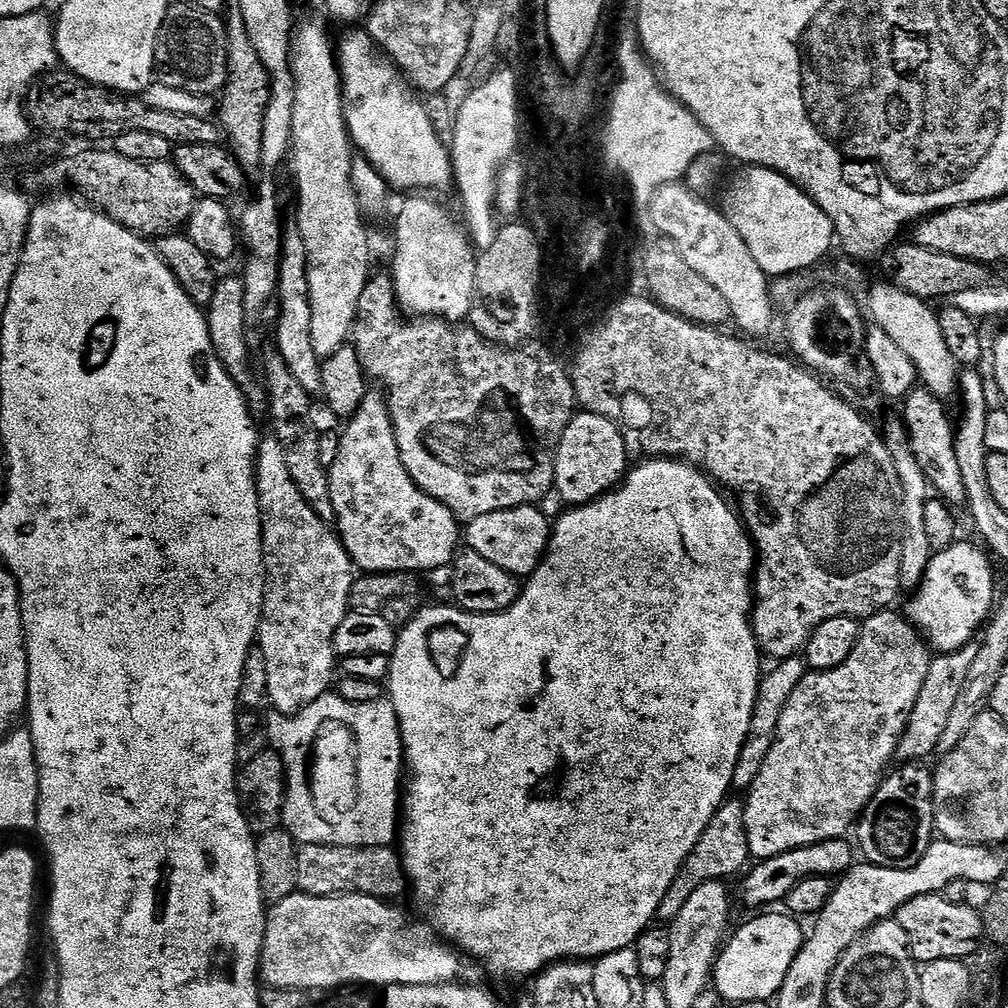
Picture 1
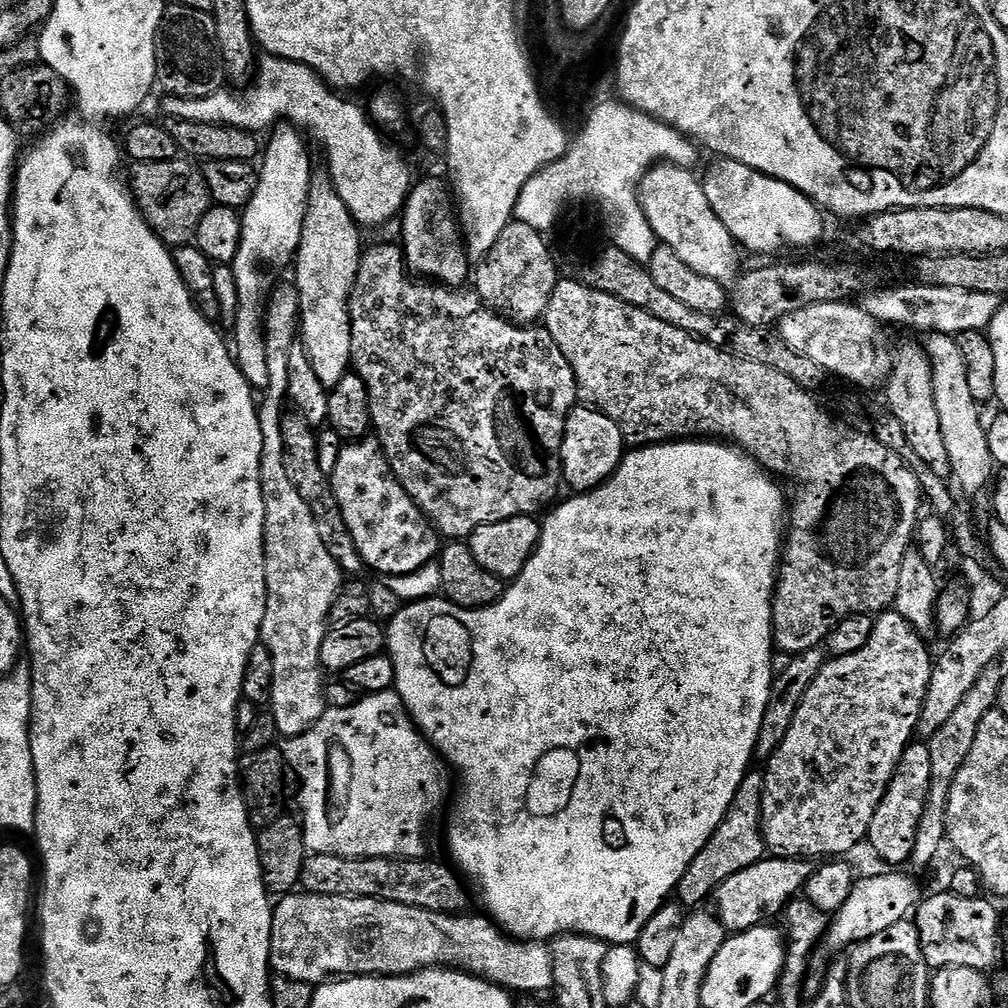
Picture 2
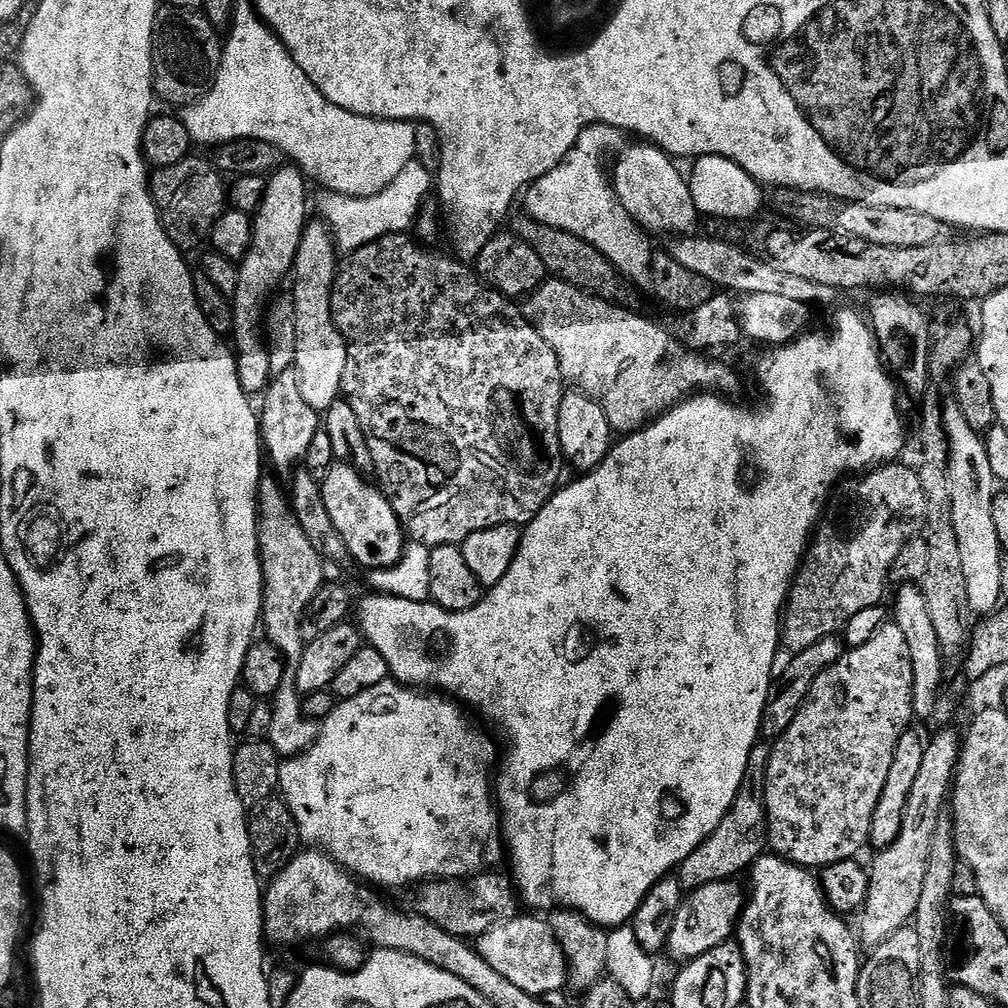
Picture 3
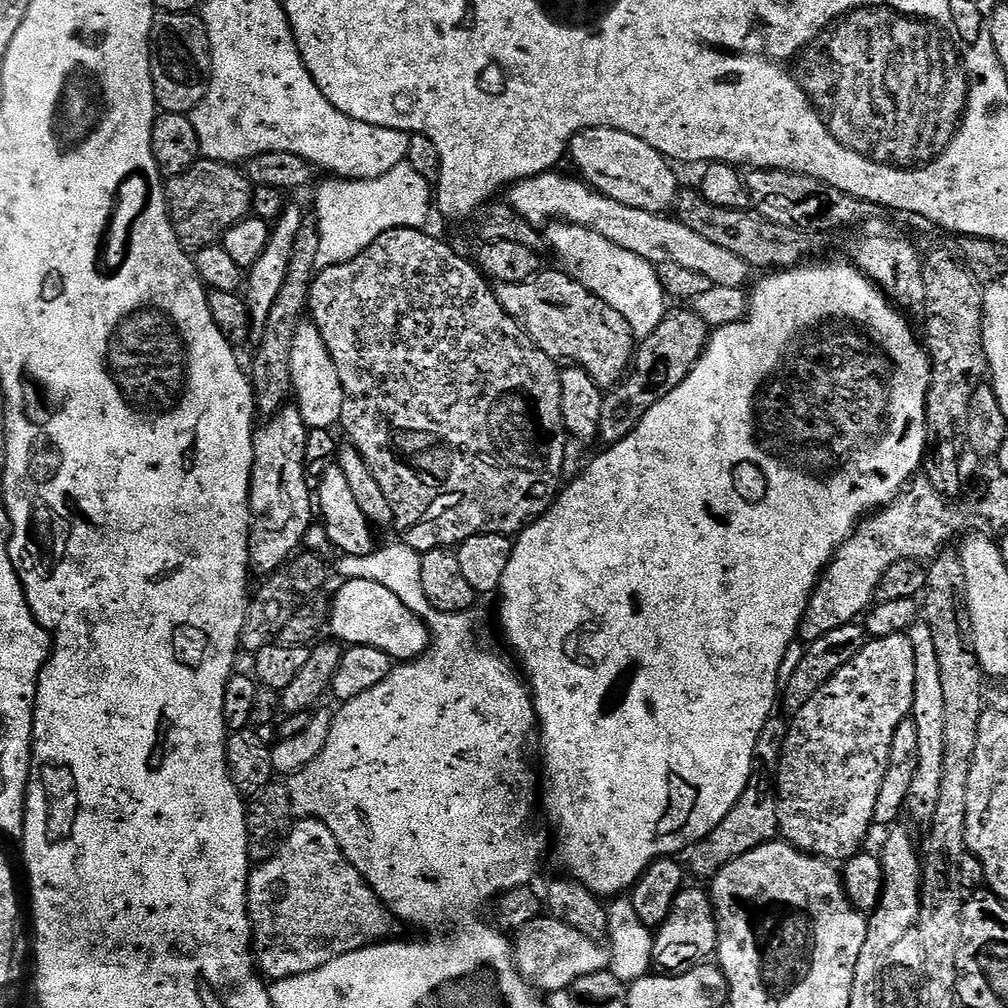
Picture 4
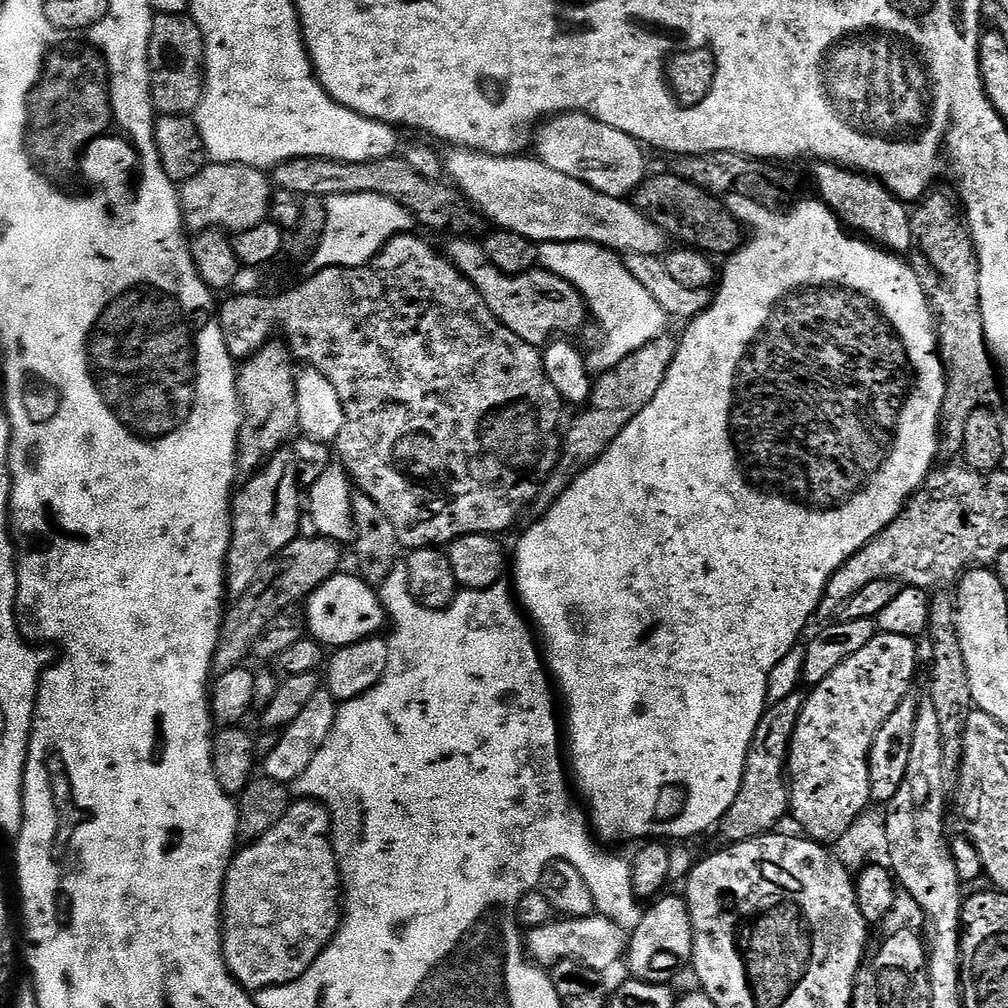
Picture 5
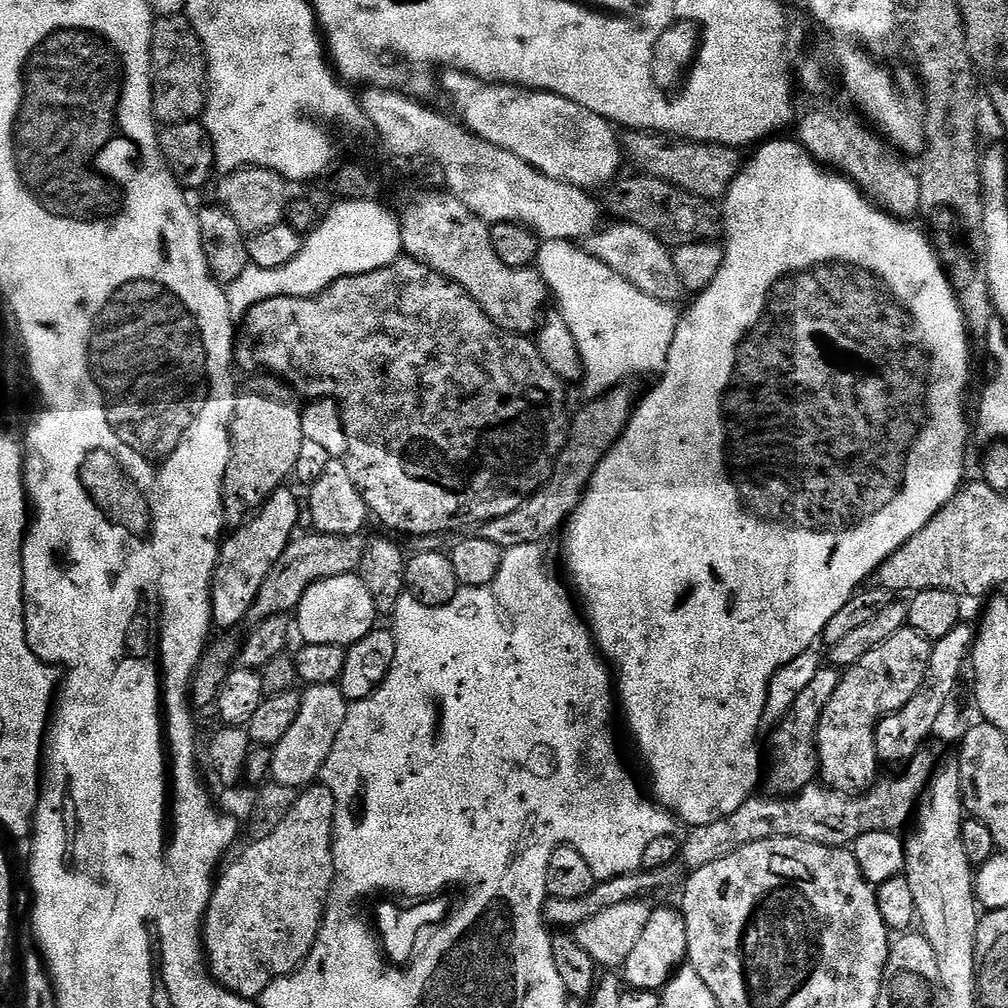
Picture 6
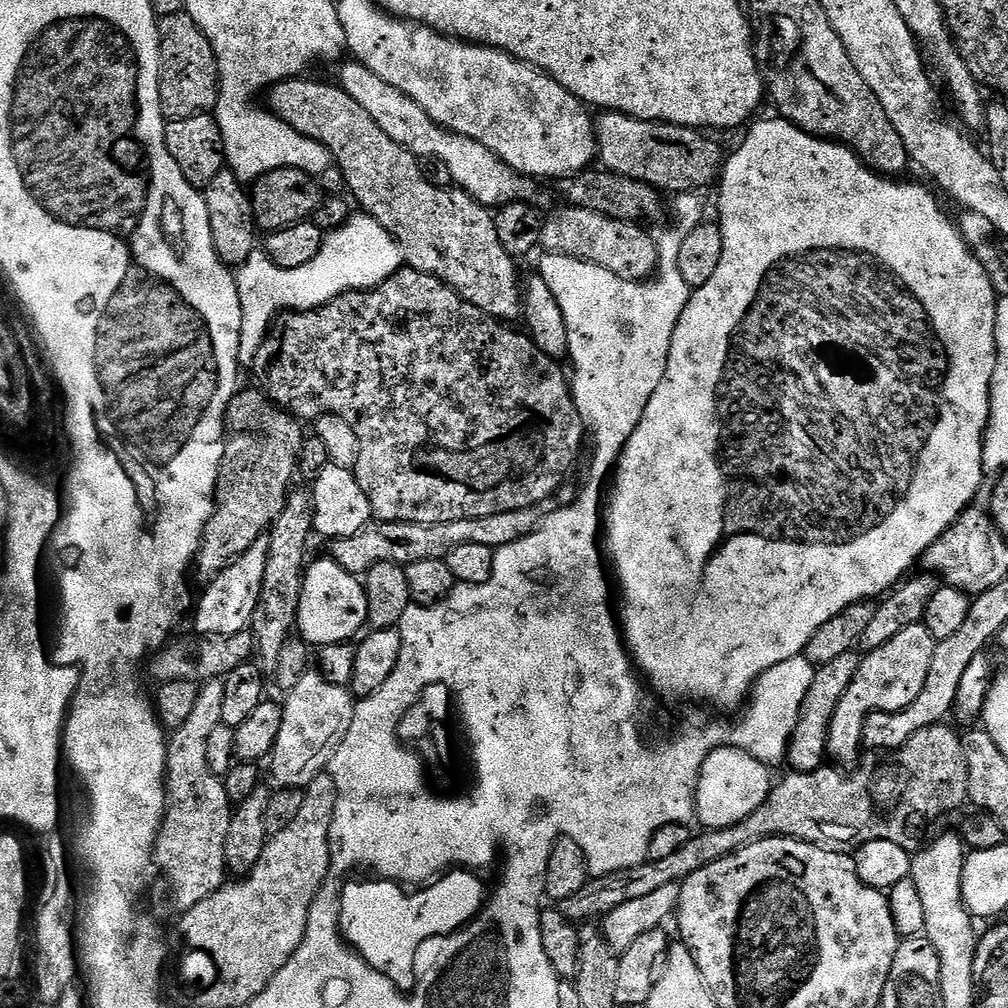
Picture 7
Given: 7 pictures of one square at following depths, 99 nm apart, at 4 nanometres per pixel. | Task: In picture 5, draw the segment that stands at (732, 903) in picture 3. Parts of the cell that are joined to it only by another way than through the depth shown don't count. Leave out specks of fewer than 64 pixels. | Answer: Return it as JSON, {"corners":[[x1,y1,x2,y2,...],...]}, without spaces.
{"corners":[[668,895,657,899,653,903,657,904,643,913,626,953,626,964,632,967,631,975,646,983,671,985,672,979,694,960,696,930,692,925,692,911,683,895]]}

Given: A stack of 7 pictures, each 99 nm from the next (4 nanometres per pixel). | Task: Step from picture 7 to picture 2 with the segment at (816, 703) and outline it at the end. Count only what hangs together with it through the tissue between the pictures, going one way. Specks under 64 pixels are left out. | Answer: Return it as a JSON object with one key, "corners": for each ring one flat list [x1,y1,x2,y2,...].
{"corners":[[752,770,745,775,744,781,738,786,722,822,710,834,706,846,690,862,686,874,680,880,678,896,685,905,700,906,704,899,711,897,716,888,730,874,738,874,738,870,746,870,746,866,754,866,759,860,765,859,766,849,760,826,760,792,764,789,764,777,759,771]]}

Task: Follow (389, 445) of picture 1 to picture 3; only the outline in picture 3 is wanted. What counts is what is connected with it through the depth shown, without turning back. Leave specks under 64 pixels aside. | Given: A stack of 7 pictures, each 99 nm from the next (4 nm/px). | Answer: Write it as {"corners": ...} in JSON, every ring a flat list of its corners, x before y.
{"corners":[[337,462,322,482,322,498,342,542,346,542,349,557,357,560,364,570,393,568,400,561,406,547,404,526,396,517,388,497,371,479]]}

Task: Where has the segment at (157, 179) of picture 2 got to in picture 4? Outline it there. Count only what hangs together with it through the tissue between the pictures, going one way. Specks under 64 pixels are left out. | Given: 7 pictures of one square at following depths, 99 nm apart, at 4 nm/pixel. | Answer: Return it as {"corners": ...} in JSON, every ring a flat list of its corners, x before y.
{"corners":[[201,158,196,161,194,166,190,166,190,170,171,177,164,189,168,199,168,216,172,219,176,236,180,239,184,251,195,254,204,248,209,248,211,244,220,244,224,239,226,230,230,230,230,226,234,226,239,220,243,220,245,216,252,212,253,191,254,186,239,167,224,164,221,160]]}

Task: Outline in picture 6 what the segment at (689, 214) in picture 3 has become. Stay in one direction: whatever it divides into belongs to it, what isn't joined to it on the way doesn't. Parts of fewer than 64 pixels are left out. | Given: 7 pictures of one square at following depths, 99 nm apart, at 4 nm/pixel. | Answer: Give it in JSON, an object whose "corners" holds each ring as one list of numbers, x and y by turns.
{"corners":[[448,70,443,74,444,92,460,111,464,127,486,142,510,150,542,174,585,190,595,189,595,184,607,186,621,175,621,137,616,137,617,129,594,110,553,92,485,82,469,72]]}

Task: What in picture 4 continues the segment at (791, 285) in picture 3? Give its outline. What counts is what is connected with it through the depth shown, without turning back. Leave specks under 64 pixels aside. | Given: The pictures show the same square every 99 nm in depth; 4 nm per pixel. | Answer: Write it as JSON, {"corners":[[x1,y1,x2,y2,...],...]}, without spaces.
{"corners":[[553,170,543,172,541,176,517,180,507,189,507,203,530,224,578,224,602,234,602,238,614,242,614,246,622,246,622,250,630,250,630,254,638,254,638,258,648,260,654,266,686,266,686,270,706,274,706,278,710,278,713,285,735,288,744,288,747,285,750,265,745,260,738,258,738,254,732,253,731,250,702,238,702,234,694,234,694,230,690,230,690,226,686,226,681,220,668,214,634,210,634,206,622,206,622,202,614,202,608,196,603,196,583,179,571,180,570,177,559,176,558,173,559,171]]}

